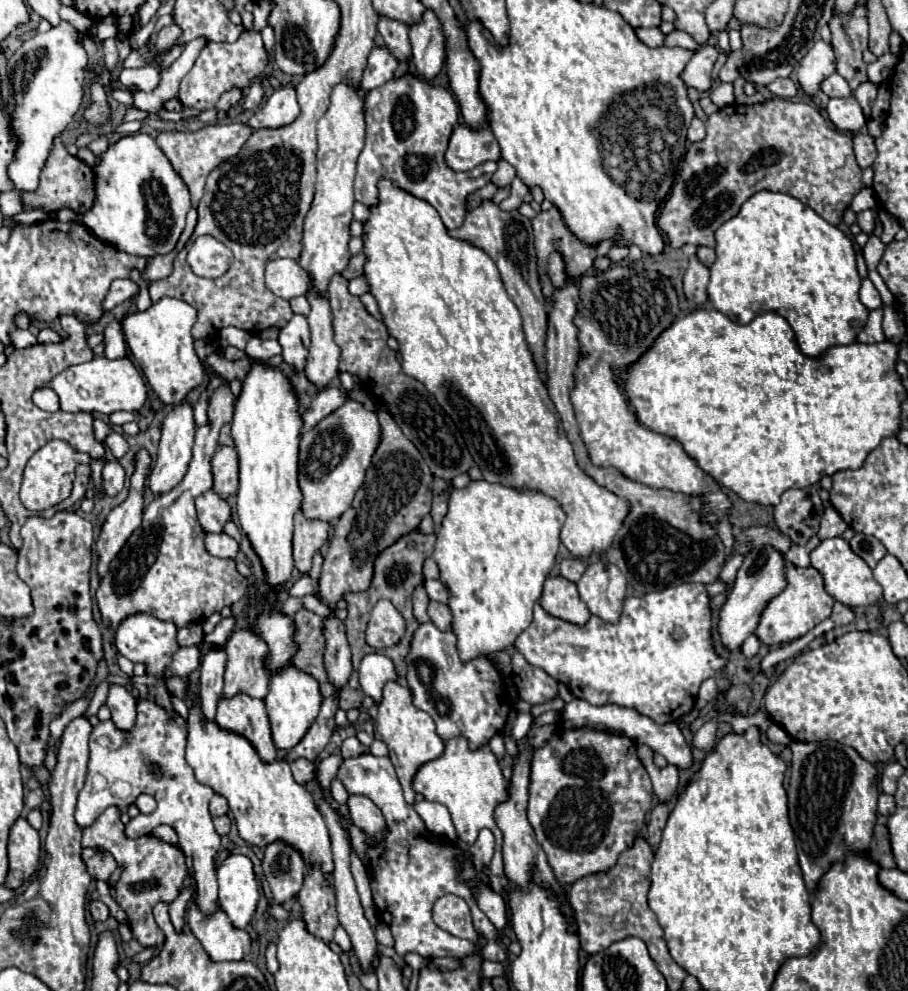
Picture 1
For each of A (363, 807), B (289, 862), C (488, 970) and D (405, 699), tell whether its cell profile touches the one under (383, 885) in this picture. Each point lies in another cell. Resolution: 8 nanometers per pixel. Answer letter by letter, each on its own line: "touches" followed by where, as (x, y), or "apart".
A: touches (381, 813)
B: apart
C: touches (493, 959)
D: touches (399, 782)

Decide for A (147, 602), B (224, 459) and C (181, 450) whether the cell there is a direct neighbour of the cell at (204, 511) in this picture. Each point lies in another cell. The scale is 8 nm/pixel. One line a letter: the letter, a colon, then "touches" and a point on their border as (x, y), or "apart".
A: touches (196, 510)
B: touches (219, 494)
C: apart

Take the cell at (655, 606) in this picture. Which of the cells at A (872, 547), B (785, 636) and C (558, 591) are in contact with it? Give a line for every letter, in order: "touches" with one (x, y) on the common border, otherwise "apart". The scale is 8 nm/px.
A: apart
B: apart
C: touches (561, 617)

